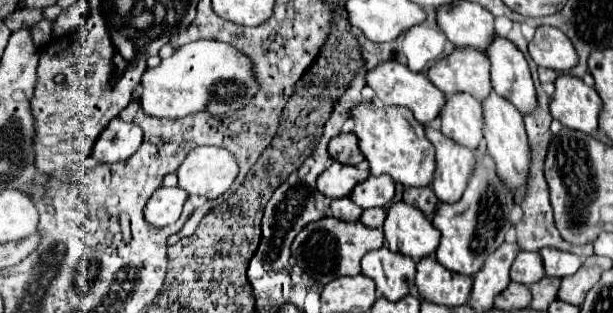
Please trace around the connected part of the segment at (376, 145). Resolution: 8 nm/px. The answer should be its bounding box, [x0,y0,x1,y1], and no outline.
[350,100,434,186]

